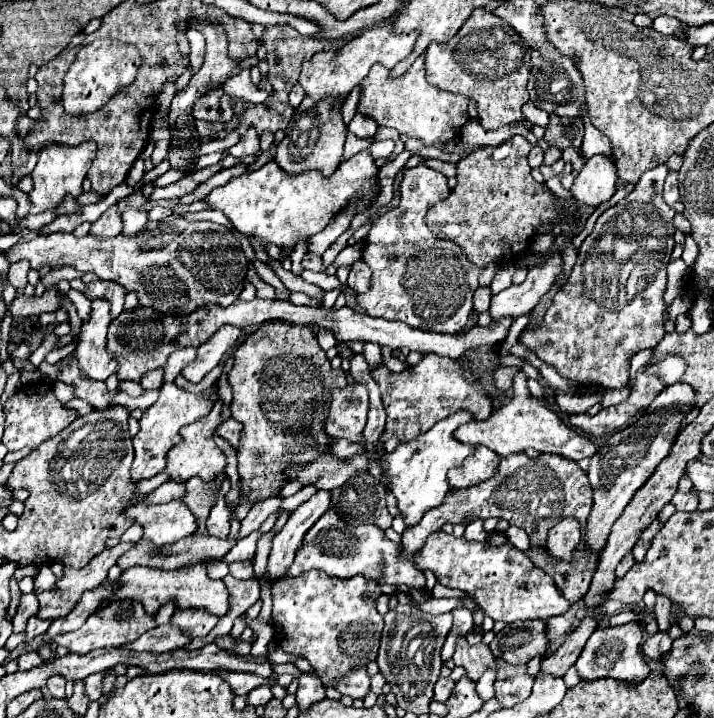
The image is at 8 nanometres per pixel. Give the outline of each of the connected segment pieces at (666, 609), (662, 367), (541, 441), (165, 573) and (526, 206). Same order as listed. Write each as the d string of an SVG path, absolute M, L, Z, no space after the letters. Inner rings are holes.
M664 595L656 596L656 604L654 607L654 617L658 624L658 629L662 632L667 632L670 626L669 614L670 614L671 602Z
M668 356L662 362L648 366L646 374L656 374L658 378L662 378L670 386L670 384L676 384L682 378L684 370L686 370L686 362L684 362L682 356Z
M520 372L514 378L514 386L512 386L512 400L494 410L490 414L488 420L484 422L468 422L466 426L460 426L454 436L458 438L458 442L466 442L470 446L486 446L490 450L494 450L500 456L510 456L514 452L524 452L528 448L534 448L538 452L548 452L548 454L558 454L564 458L570 458L574 462L586 458L586 456L594 456L596 454L596 446L590 442L590 438L582 436L578 430L574 430L572 426L564 424L560 420L560 416L556 412L552 412L544 402L532 398L528 386L526 386L526 376Z
M194 564L190 568L178 568L178 570L154 570L154 568L142 568L134 566L122 572L120 576L122 588L108 600L120 600L120 598L136 598L144 604L148 614L156 614L160 606L166 602L174 600L178 610L188 610L188 608L206 608L208 612L216 616L224 616L230 610L230 596L222 580L210 580L206 576L206 568L202 564Z
M514 136L496 148L480 148L456 164L458 184L450 196L436 202L426 212L426 224L442 240L458 244L470 262L486 268L490 262L508 266L520 260L530 248L540 226L566 220L572 230L578 228L580 212L574 198L556 198L544 184L534 182L528 166L530 142ZM514 254L514 262L512 262Z

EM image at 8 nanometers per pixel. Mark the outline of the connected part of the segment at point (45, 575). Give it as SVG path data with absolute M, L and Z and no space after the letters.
M42 566L40 574L38 574L38 576L36 576L36 580L34 580L36 590L50 590L50 588L54 588L54 584L56 584L56 576L54 576L54 572L52 572L51 567Z

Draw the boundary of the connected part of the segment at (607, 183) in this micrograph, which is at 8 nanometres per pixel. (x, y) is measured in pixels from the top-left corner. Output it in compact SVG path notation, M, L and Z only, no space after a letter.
M592 156L570 188L572 196L592 208L608 202L616 192L616 166L608 156Z

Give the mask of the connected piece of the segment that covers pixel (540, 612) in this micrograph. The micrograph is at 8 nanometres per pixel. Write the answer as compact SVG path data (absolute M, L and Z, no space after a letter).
M434 532L426 540L420 558L414 560L414 566L422 572L430 570L440 584L470 594L486 616L506 624L536 618L546 620L564 614L570 608L552 578L536 568L532 560L510 542L506 542L506 546L490 546L488 542L470 542L446 532Z

